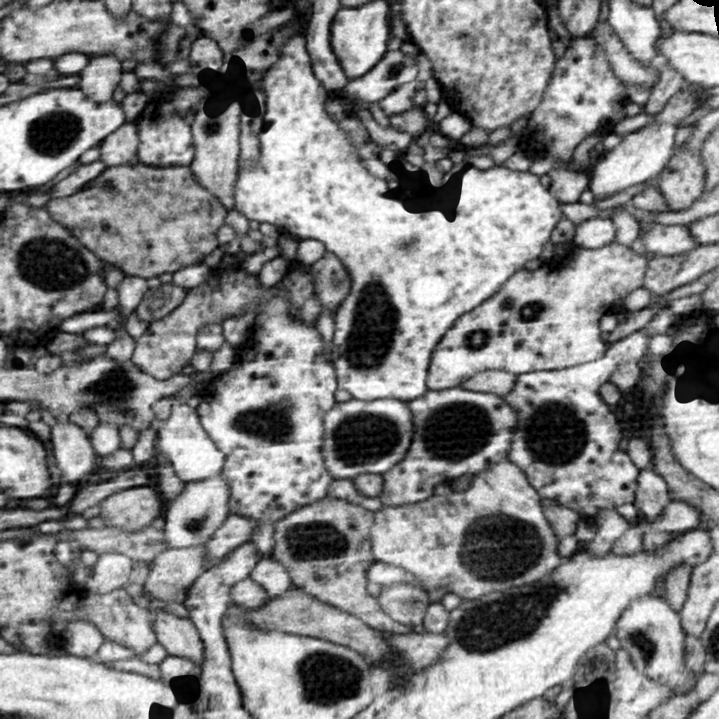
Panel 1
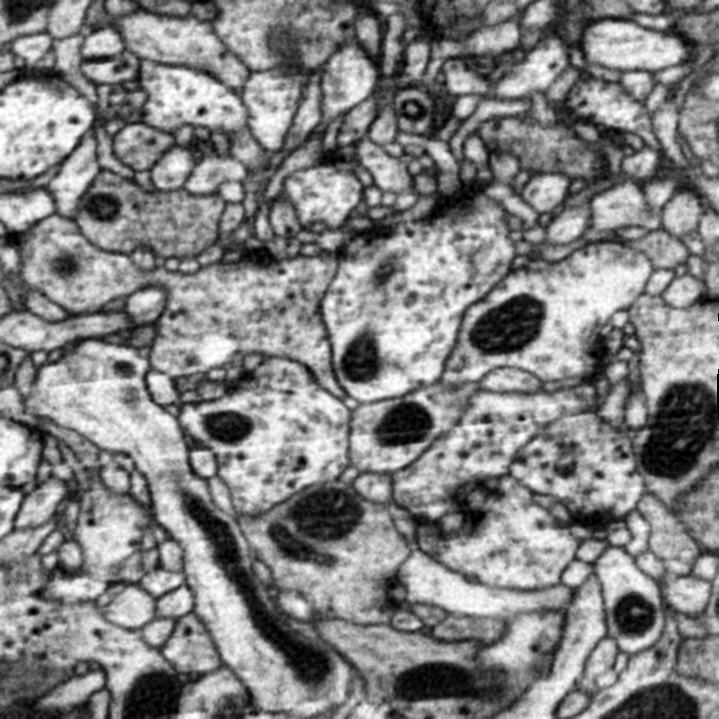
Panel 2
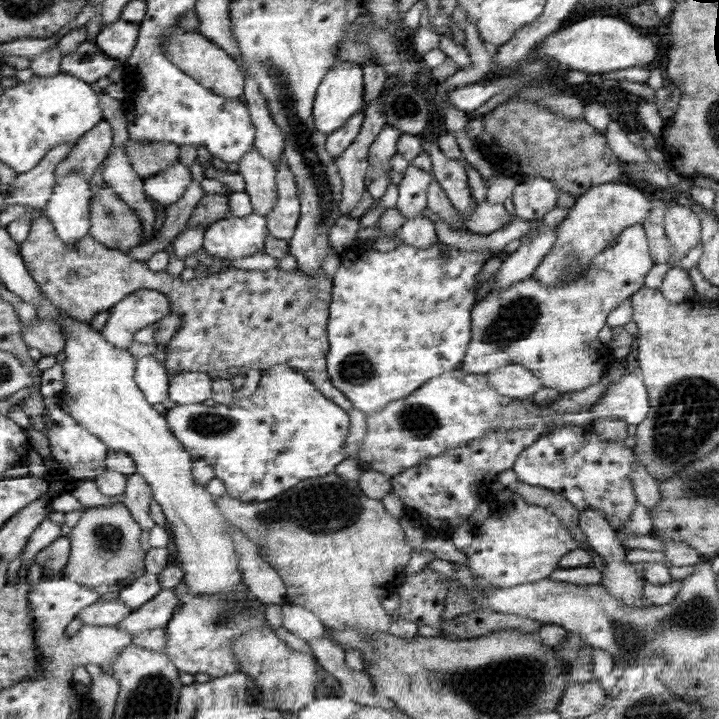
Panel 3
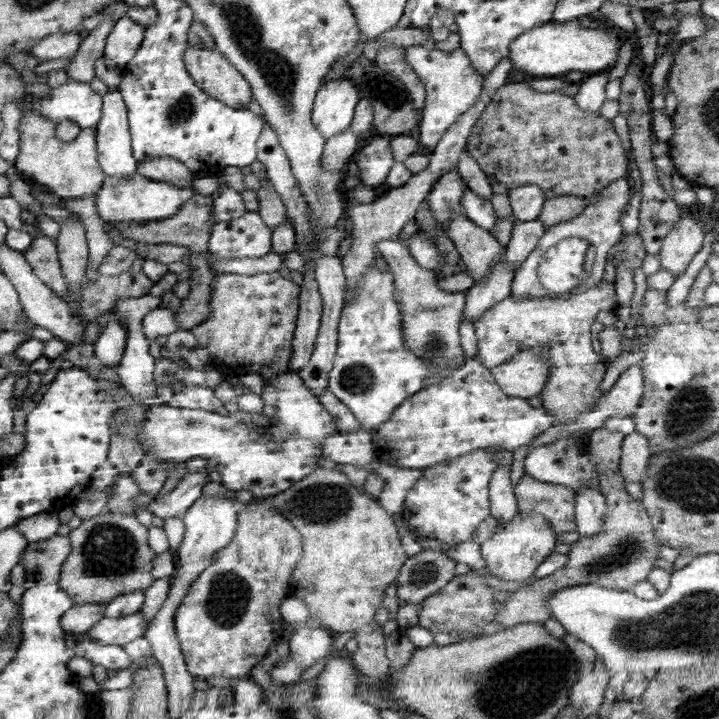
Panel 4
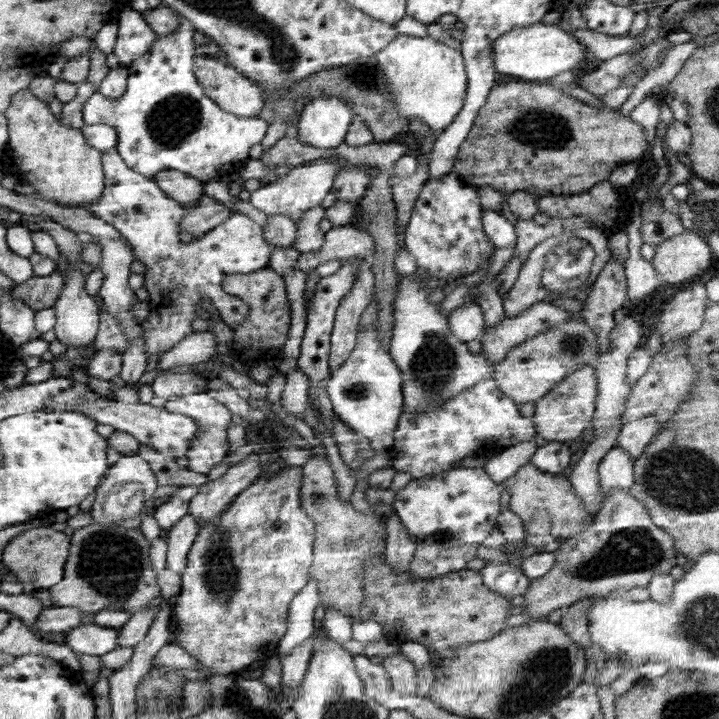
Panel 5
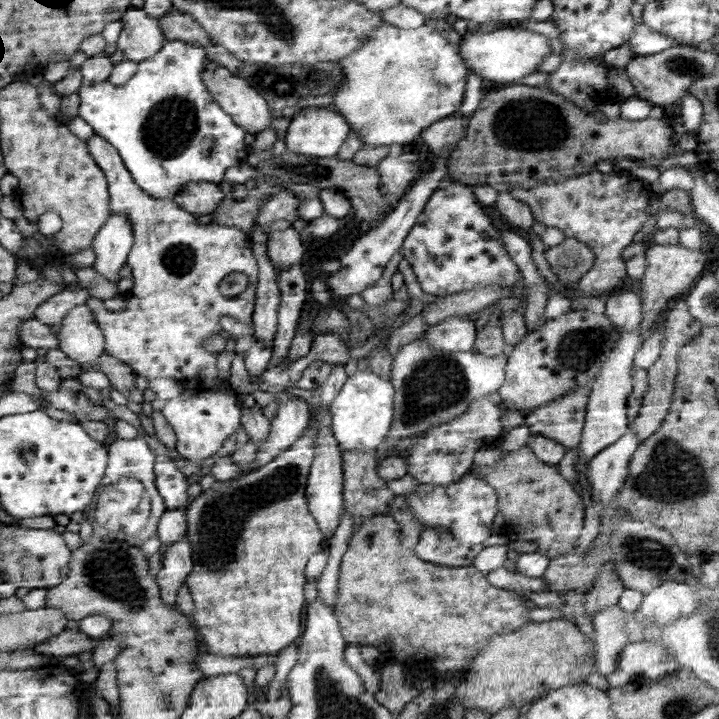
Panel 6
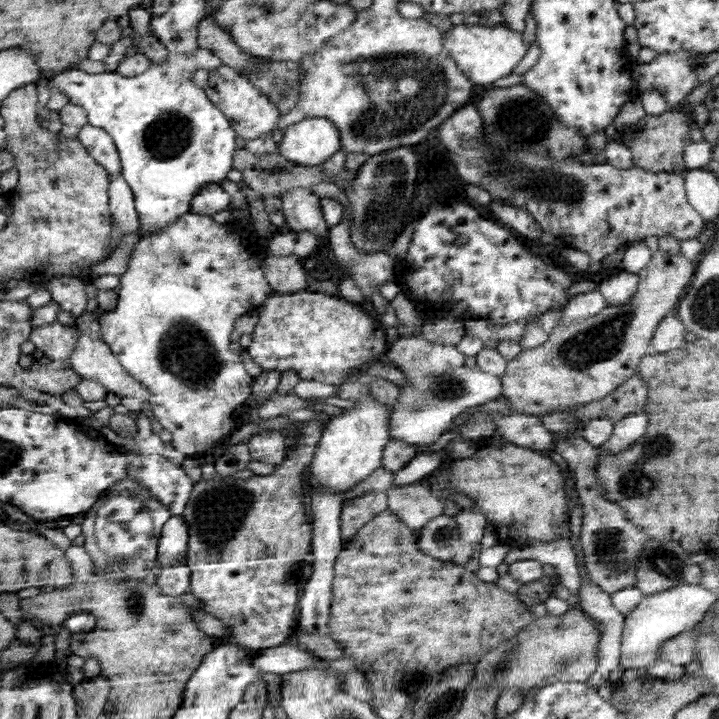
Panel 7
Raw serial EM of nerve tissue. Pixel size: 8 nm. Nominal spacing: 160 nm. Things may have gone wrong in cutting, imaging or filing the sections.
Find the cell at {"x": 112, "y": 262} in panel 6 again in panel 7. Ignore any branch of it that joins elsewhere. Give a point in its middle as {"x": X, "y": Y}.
{"x": 123, "y": 204}

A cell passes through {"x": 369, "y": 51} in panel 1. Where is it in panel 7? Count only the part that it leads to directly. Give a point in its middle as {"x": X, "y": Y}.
{"x": 313, "y": 142}

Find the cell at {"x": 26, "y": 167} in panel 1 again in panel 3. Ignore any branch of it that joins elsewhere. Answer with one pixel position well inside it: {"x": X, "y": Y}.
{"x": 32, "y": 120}

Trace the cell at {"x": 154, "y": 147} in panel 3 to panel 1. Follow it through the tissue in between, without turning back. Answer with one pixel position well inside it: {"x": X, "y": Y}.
{"x": 123, "y": 147}

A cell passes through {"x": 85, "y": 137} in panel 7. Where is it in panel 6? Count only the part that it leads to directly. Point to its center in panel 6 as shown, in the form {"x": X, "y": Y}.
{"x": 176, "y": 304}

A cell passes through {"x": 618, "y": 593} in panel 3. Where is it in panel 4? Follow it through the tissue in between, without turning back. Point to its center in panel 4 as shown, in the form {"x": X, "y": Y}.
{"x": 590, "y": 511}

